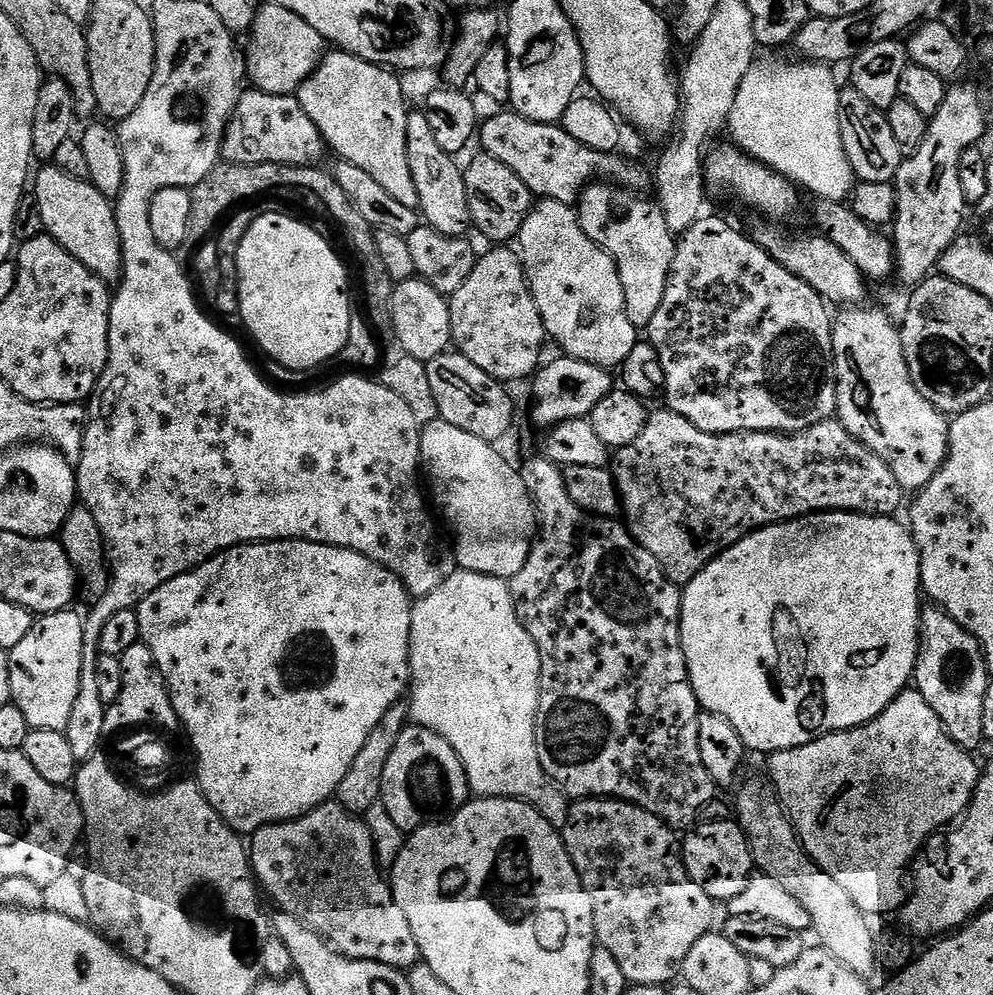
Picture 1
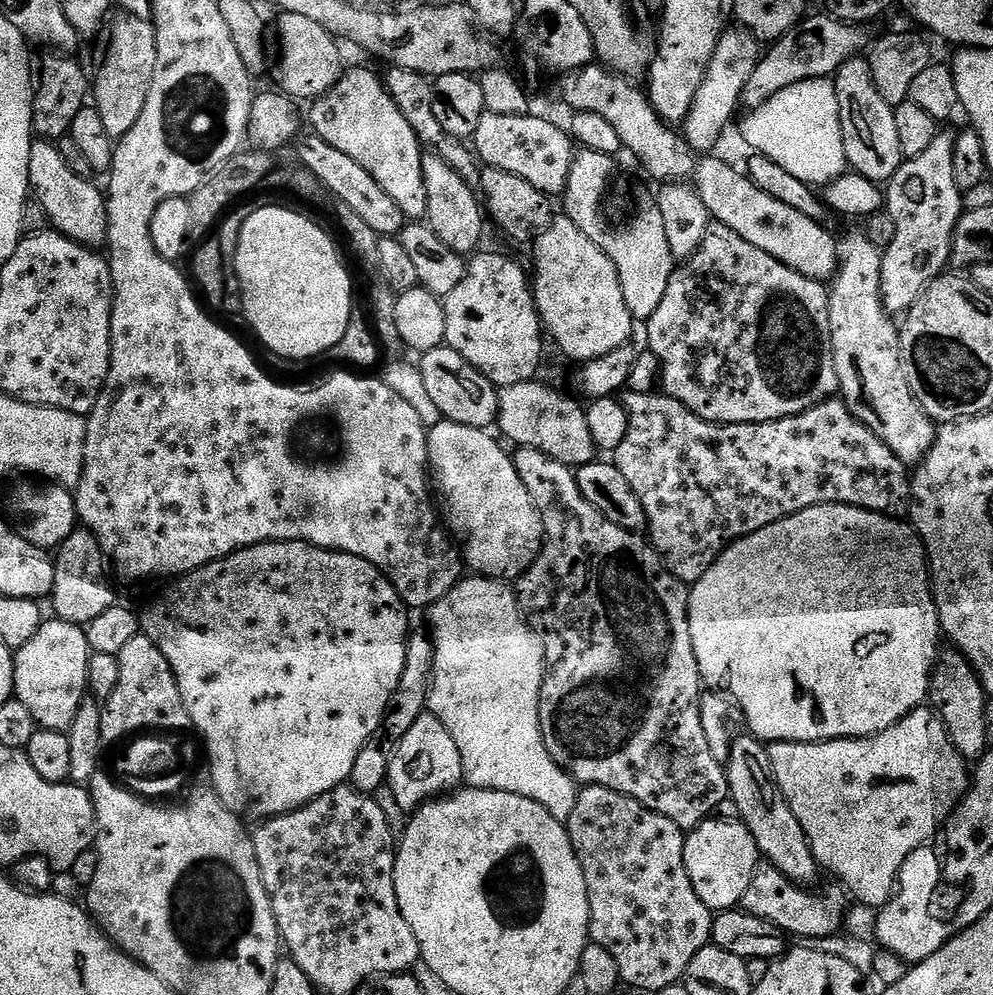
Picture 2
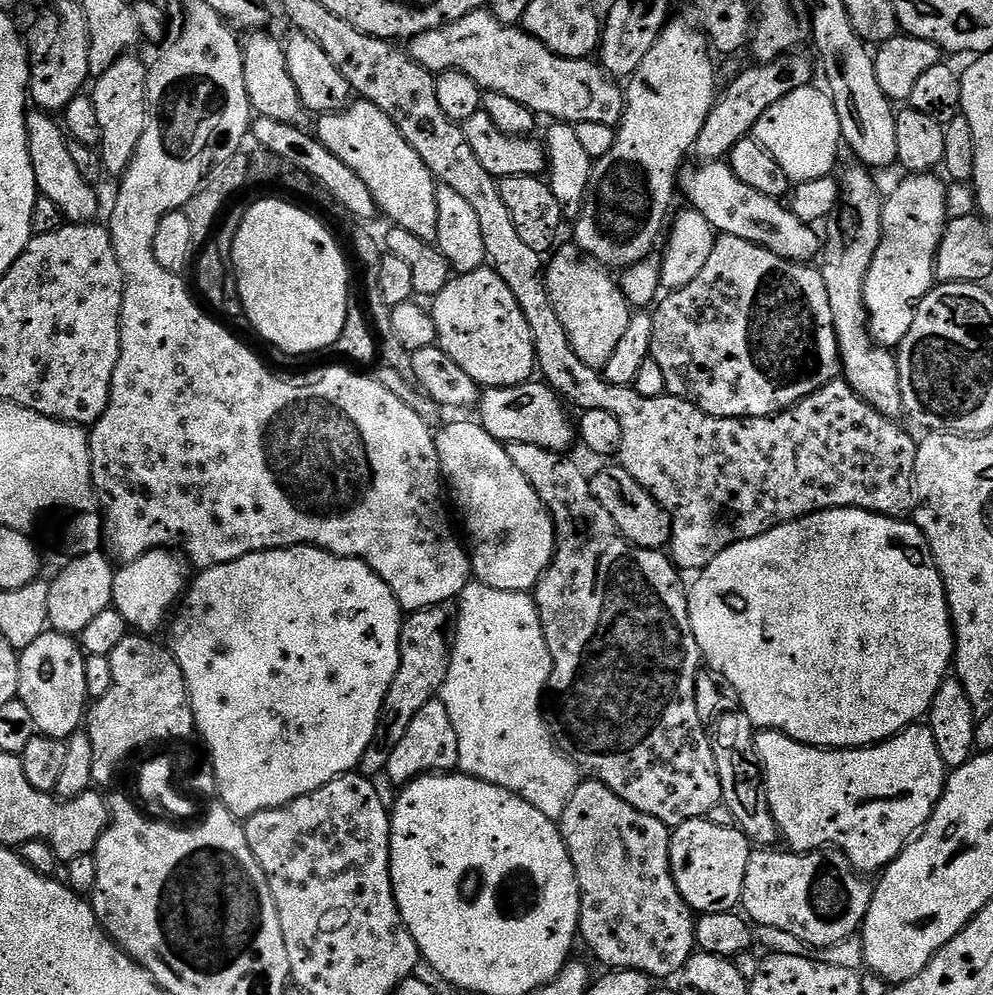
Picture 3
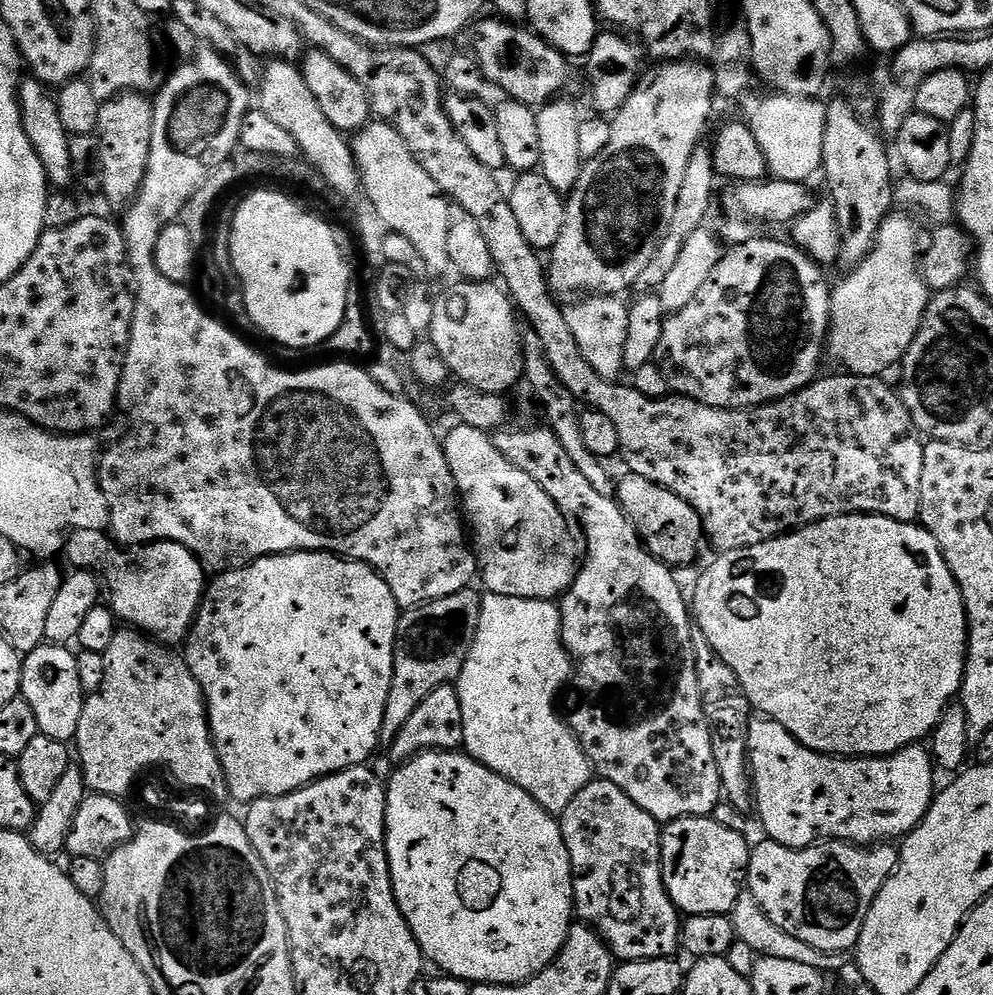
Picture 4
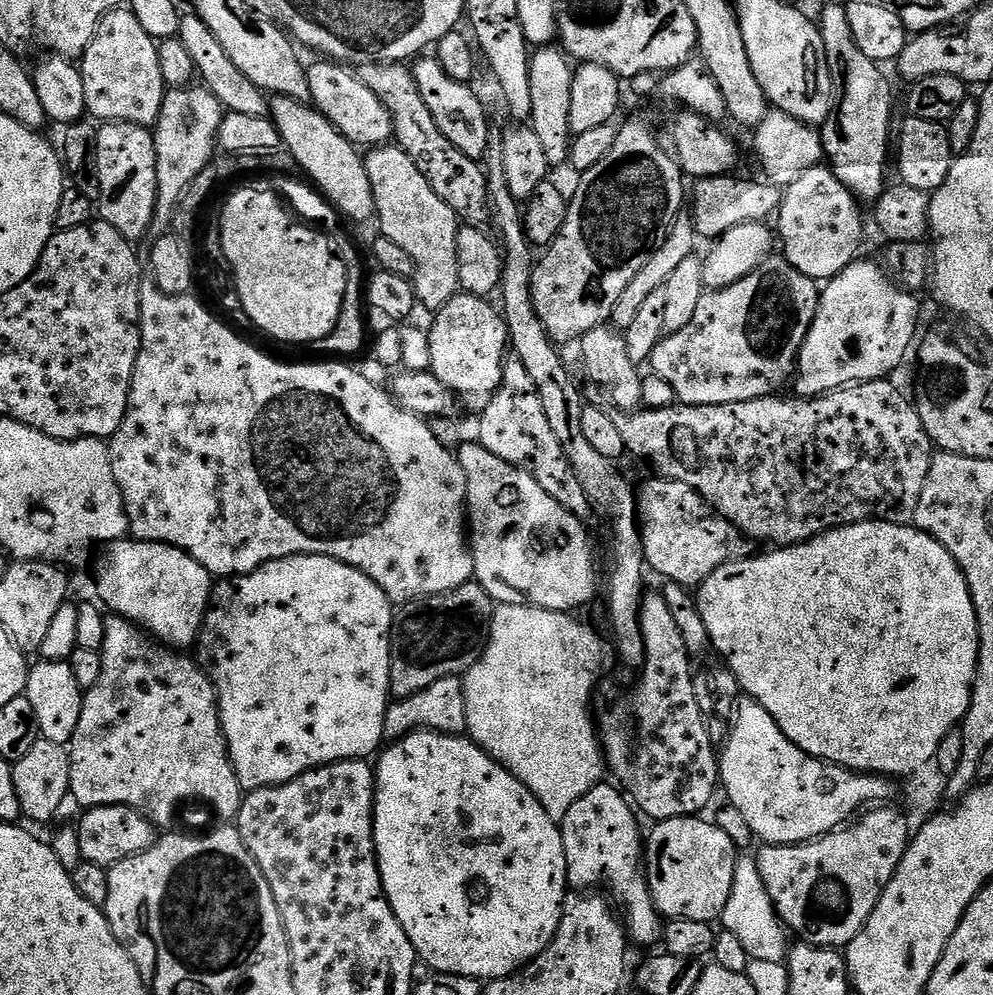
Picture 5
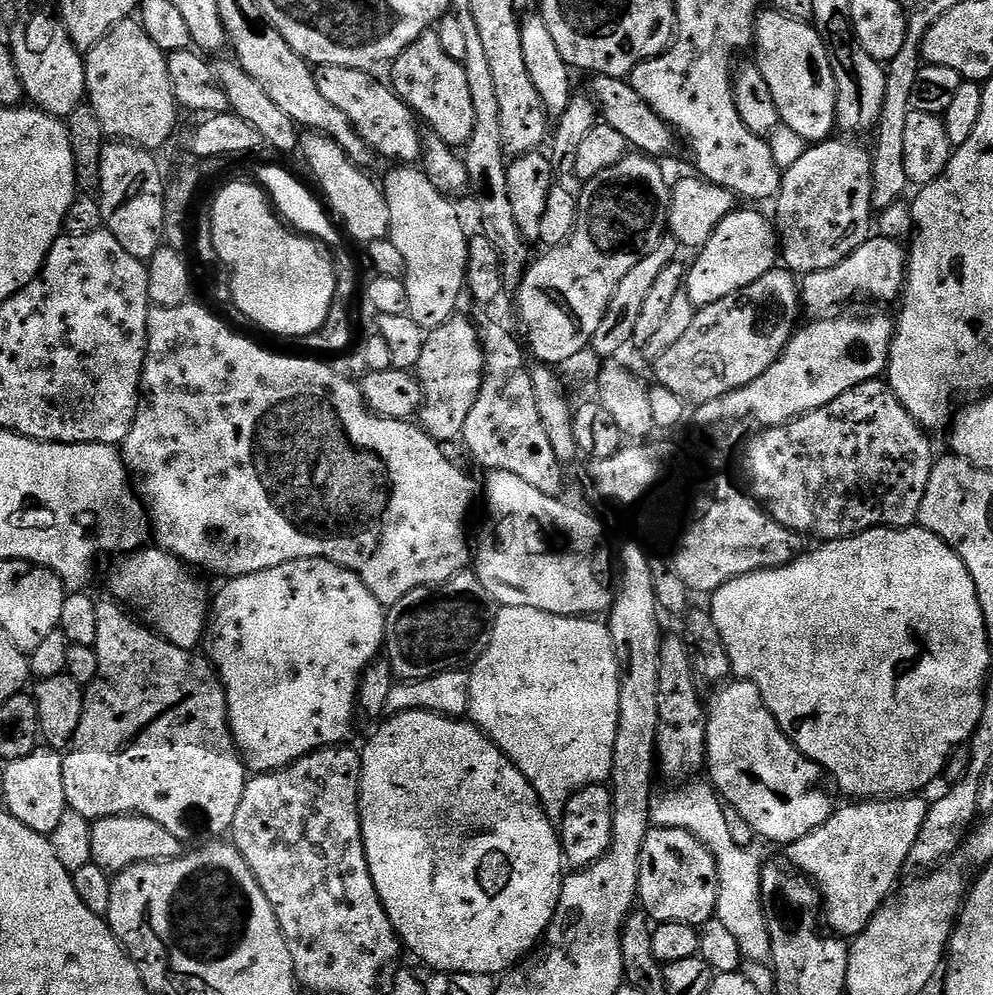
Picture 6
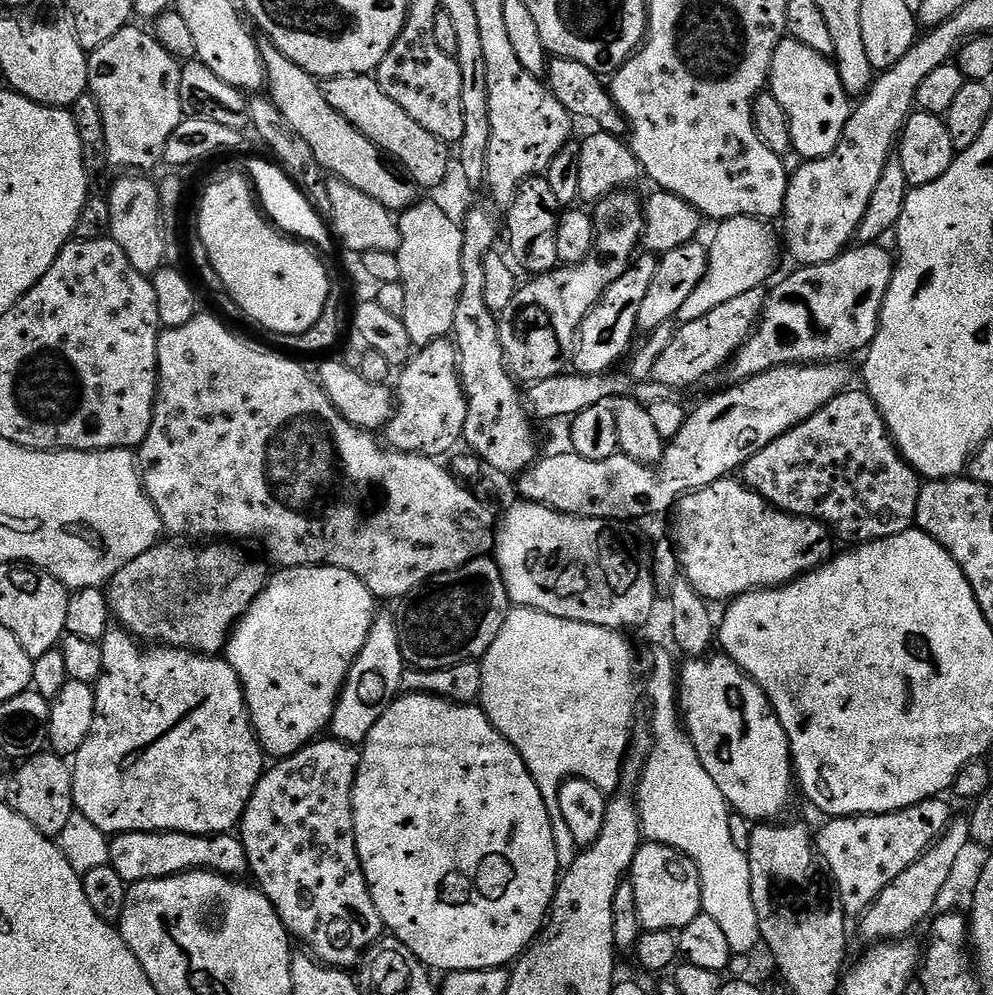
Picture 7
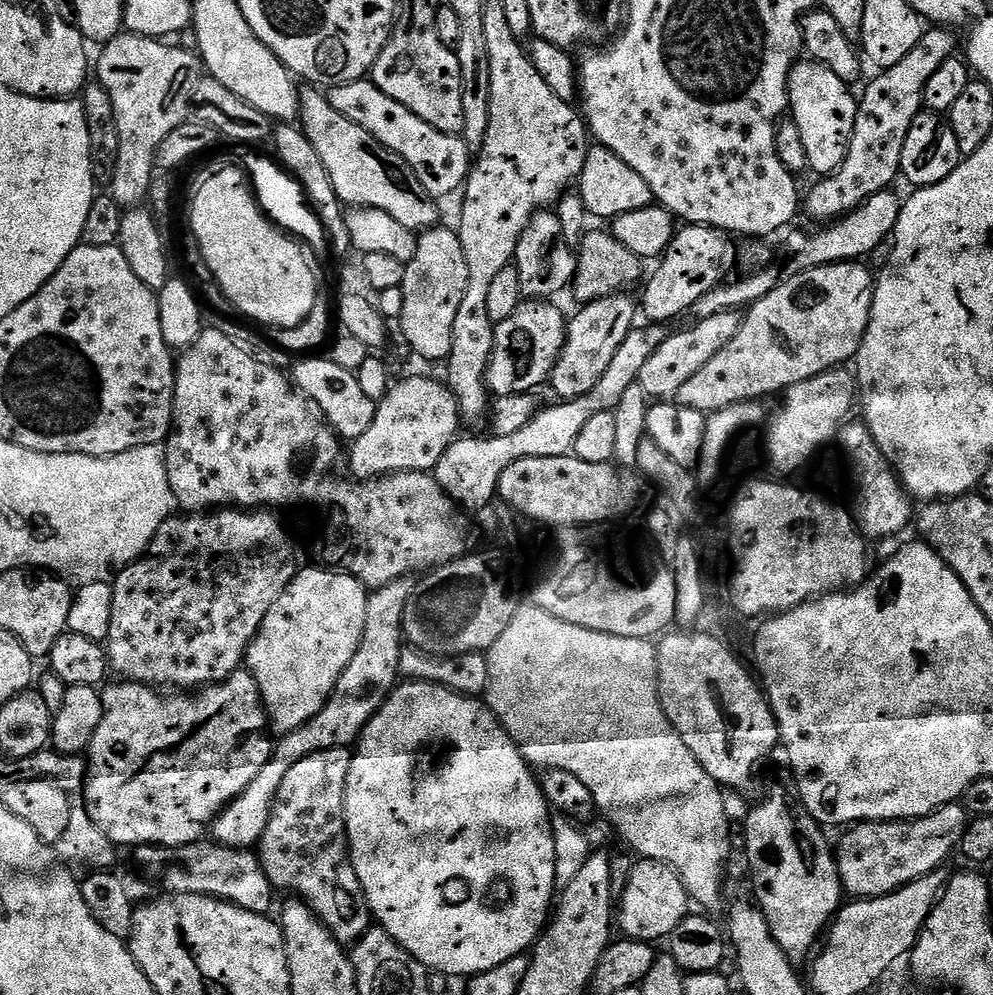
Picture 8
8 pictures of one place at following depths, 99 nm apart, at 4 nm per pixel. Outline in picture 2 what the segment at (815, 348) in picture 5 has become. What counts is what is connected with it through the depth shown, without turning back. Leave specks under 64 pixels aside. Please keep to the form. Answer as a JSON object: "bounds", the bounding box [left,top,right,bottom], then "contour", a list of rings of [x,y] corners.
{"bounds":[880,131,962,313],"contour":[[[941,131],[930,142],[926,154],[918,154],[905,159],[900,169],[892,175],[892,179],[886,184],[886,212],[892,215],[896,223],[896,233],[892,241],[882,252],[880,265],[882,266],[882,294],[884,295],[884,307],[889,313],[907,313],[908,309],[916,305],[916,300],[924,293],[925,288],[949,267],[952,254],[952,235],[956,224],[962,215],[962,193],[954,182],[954,150],[955,135],[950,131]]]}

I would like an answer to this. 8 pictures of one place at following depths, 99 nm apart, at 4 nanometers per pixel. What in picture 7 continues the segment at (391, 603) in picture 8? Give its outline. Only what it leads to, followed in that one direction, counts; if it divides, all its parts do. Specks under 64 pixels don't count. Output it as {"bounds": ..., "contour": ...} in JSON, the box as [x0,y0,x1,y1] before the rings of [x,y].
{"bounds":[330,615,406,746],"contour":[[[377,615],[366,638],[366,646],[362,646],[358,658],[348,672],[344,689],[336,699],[336,709],[330,725],[331,739],[353,746],[363,745],[370,730],[374,730],[374,722],[378,722],[378,718],[382,718],[382,714],[386,714],[386,710],[396,701],[396,697],[401,695],[405,671],[406,665],[398,642],[396,621],[391,615]]]}

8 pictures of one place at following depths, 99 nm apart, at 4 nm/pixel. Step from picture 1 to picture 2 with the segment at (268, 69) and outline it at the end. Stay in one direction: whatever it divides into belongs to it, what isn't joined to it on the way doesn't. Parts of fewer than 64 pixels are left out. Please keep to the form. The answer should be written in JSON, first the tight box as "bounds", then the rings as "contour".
{"bounds":[279,12,342,102],"contour":[[[285,12],[279,18],[281,19],[279,91],[296,102],[301,102],[300,100],[305,100],[305,102],[318,100],[336,83],[342,72],[342,67],[340,68],[340,52],[336,49],[337,41],[330,33],[323,32],[317,24],[310,22],[310,18],[302,18],[302,14]]]}

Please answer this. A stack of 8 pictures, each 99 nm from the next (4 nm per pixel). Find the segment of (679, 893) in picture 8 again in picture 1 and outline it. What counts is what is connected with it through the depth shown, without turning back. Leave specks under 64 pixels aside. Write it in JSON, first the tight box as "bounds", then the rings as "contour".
{"bounds":[682,819,754,902],"contour":[[[735,819],[697,823],[683,837],[682,851],[684,865],[694,882],[706,890],[714,902],[727,902],[738,898],[746,890],[746,882],[754,874],[752,847],[748,845],[748,836]]]}

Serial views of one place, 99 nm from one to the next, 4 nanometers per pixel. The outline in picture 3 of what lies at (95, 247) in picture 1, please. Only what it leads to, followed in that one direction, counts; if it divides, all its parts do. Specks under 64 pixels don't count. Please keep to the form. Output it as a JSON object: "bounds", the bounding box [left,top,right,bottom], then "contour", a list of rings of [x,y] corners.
{"bounds":[28,110,100,224],"contour":[[[32,110],[28,113],[28,149],[30,162],[34,166],[34,178],[39,195],[51,198],[62,210],[65,221],[73,224],[86,224],[97,219],[100,212],[100,200],[96,197],[97,189],[82,178],[74,158],[70,158],[68,149],[70,140],[55,115]]]}

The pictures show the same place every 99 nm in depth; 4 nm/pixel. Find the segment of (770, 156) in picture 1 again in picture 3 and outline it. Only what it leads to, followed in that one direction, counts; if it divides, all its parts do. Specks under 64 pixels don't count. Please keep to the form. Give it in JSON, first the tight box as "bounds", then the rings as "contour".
{"bounds":[754,87,842,182],"contour":[[[816,87],[799,88],[786,94],[786,98],[782,98],[782,102],[774,102],[774,106],[770,106],[770,110],[766,110],[766,114],[762,114],[762,118],[758,118],[754,129],[754,139],[767,152],[774,154],[774,162],[778,162],[778,166],[782,166],[782,170],[786,170],[788,179],[792,182],[803,182],[833,175],[832,167],[836,164],[836,155],[839,154],[840,148],[842,149],[838,110],[827,91],[823,87]]]}

